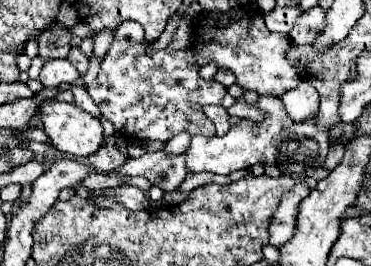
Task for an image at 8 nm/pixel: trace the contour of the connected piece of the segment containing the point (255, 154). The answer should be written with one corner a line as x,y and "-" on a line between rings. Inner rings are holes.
259,96
255,106
265,114
261,122
253,120
241,120
239,124
231,126
231,130
219,138
205,138
205,136
193,136
191,146
185,152
187,158
187,170
197,174
201,170
213,172
213,174
231,174
235,170
251,168
253,164
273,162
279,166
283,174
305,174
309,168
319,168
325,162
327,156
327,128
319,128
319,122
315,116
295,122
287,116
283,102
279,96
-
309,140
317,144
309,144

